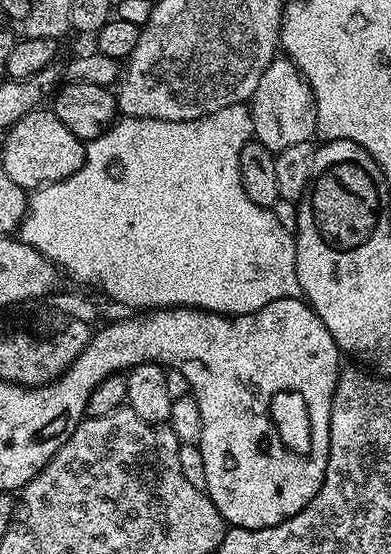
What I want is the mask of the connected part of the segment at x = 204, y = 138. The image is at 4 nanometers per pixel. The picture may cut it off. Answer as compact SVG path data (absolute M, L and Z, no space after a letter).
M250 106L226 107L209 117L201 117L193 121L165 121L164 119L129 119L120 118L111 124L110 129L101 133L101 137L90 140L86 144L85 161L73 177L62 179L56 183L47 183L30 192L27 201L27 213L17 228L18 238L33 249L37 249L63 271L71 279L79 283L92 283L100 287L111 299L116 299L127 309L162 309L165 307L198 307L201 311L216 311L218 315L237 316L253 313L269 301L282 299L298 299L301 292L297 281L297 265L295 264L295 244L263 243L264 212L256 208L249 197L245 197L245 189L241 185L241 169L239 154L245 145L252 142L255 130L251 120Z

